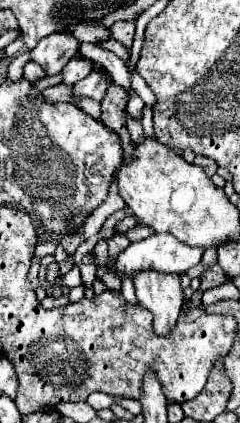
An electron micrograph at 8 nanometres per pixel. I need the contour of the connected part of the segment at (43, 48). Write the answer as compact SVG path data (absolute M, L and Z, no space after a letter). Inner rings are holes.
M53 33L37 43L37 47L31 51L31 61L39 63L47 75L57 75L65 63L77 55L79 47L81 41L77 41L73 33Z

